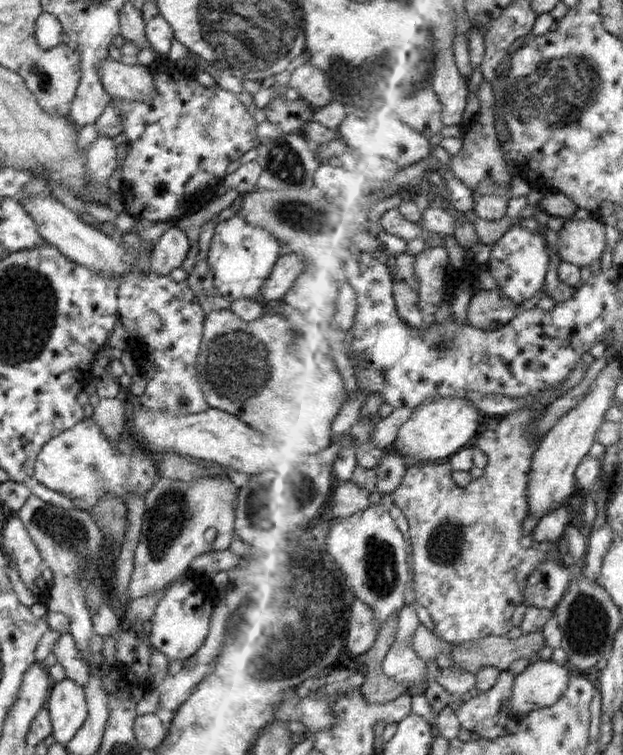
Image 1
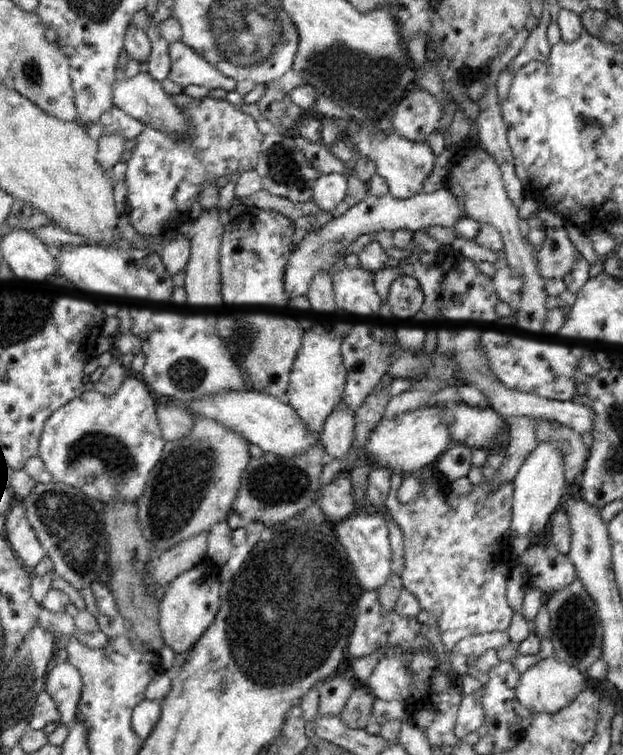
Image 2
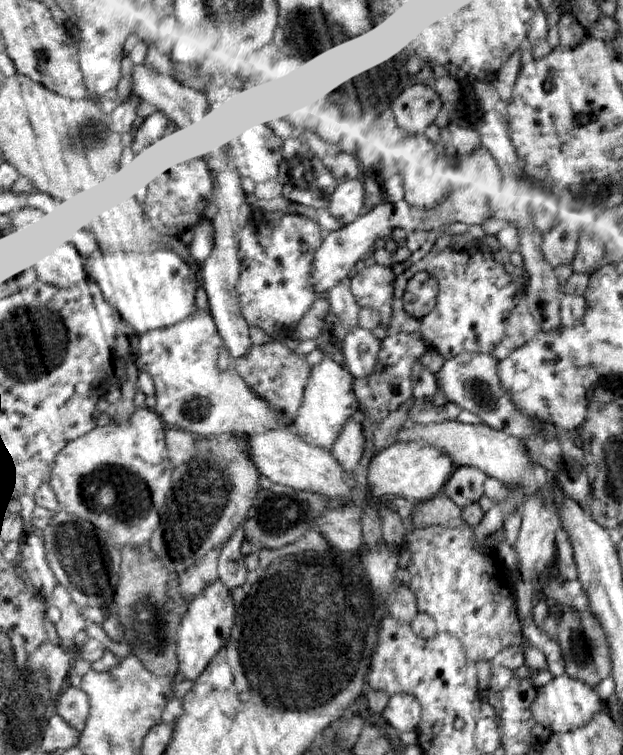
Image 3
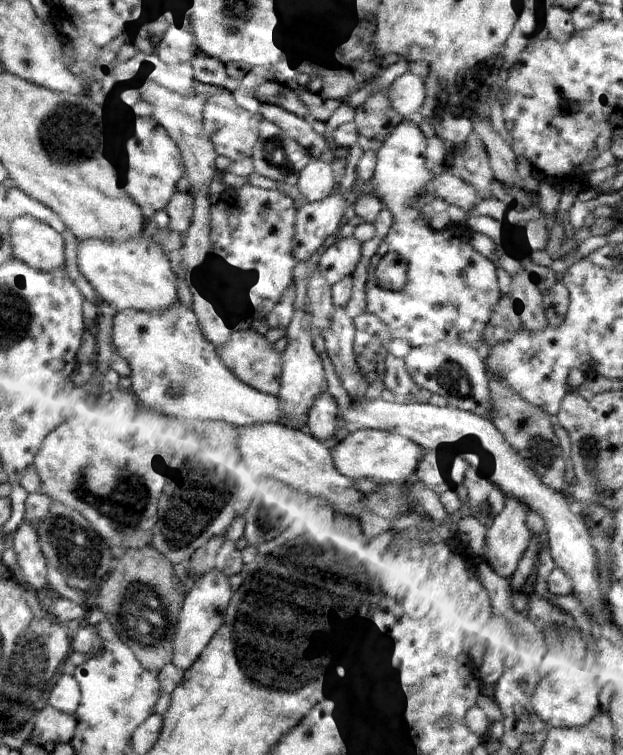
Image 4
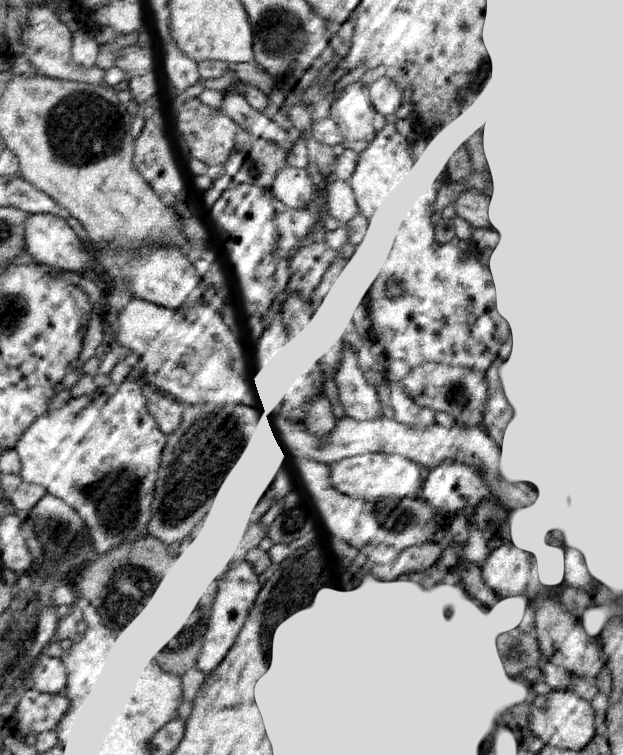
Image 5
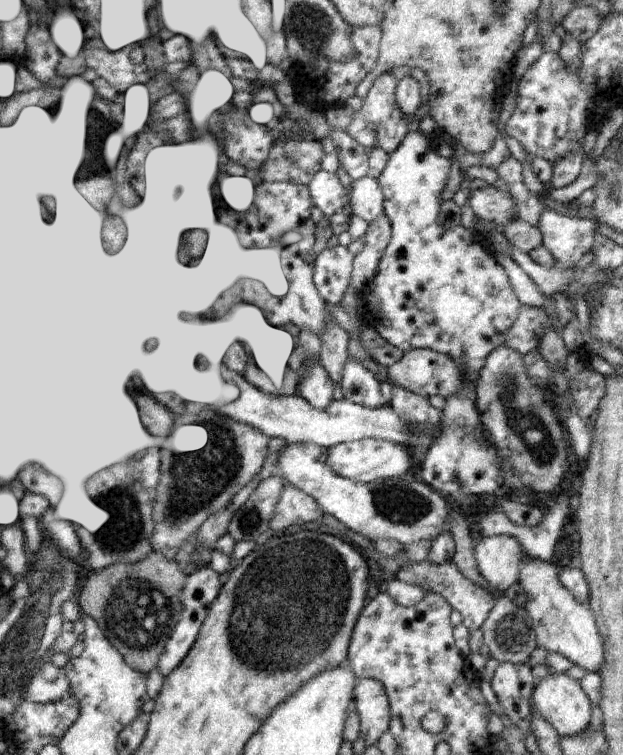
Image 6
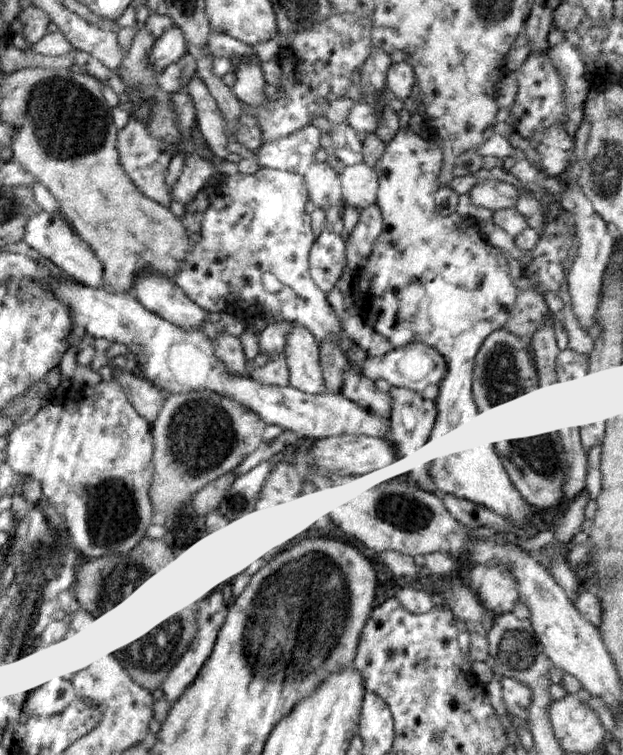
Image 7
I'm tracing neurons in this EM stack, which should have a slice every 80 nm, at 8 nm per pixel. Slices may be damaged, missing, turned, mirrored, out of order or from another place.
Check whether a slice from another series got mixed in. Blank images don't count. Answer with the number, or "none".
none

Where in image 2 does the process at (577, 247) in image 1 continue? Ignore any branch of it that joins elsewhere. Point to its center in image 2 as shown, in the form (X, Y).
(556, 255)

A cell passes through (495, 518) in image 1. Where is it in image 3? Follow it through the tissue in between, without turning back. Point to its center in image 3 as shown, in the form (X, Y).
(470, 592)

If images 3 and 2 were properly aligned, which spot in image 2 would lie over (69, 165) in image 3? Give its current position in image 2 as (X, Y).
(64, 190)

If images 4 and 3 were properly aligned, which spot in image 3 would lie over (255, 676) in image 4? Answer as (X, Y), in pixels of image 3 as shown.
(263, 690)

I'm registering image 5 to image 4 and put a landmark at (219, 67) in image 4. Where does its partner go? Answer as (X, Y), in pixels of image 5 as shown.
(192, 69)

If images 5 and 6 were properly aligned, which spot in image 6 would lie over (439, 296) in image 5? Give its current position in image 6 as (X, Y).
(441, 285)

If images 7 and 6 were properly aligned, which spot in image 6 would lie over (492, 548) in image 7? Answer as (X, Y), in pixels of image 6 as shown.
(485, 534)

